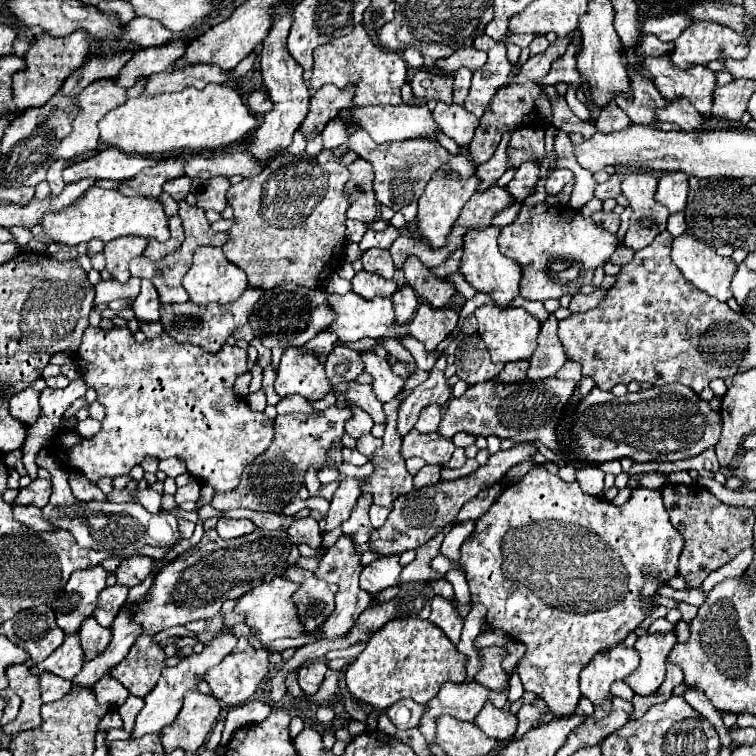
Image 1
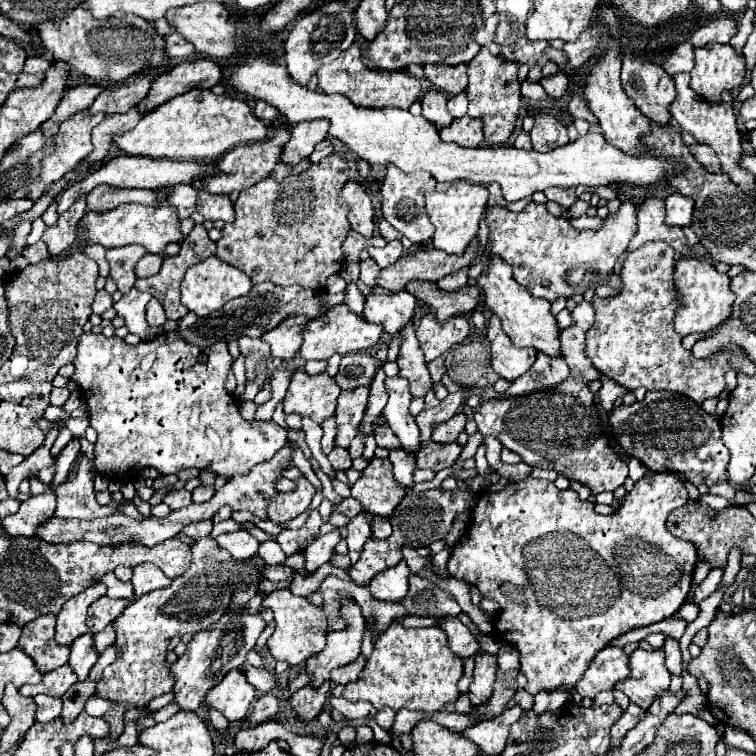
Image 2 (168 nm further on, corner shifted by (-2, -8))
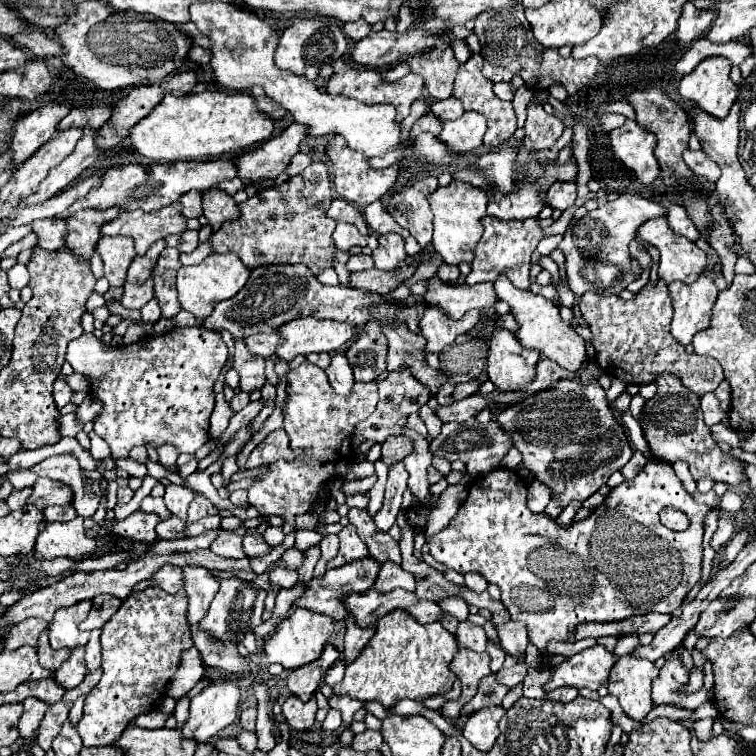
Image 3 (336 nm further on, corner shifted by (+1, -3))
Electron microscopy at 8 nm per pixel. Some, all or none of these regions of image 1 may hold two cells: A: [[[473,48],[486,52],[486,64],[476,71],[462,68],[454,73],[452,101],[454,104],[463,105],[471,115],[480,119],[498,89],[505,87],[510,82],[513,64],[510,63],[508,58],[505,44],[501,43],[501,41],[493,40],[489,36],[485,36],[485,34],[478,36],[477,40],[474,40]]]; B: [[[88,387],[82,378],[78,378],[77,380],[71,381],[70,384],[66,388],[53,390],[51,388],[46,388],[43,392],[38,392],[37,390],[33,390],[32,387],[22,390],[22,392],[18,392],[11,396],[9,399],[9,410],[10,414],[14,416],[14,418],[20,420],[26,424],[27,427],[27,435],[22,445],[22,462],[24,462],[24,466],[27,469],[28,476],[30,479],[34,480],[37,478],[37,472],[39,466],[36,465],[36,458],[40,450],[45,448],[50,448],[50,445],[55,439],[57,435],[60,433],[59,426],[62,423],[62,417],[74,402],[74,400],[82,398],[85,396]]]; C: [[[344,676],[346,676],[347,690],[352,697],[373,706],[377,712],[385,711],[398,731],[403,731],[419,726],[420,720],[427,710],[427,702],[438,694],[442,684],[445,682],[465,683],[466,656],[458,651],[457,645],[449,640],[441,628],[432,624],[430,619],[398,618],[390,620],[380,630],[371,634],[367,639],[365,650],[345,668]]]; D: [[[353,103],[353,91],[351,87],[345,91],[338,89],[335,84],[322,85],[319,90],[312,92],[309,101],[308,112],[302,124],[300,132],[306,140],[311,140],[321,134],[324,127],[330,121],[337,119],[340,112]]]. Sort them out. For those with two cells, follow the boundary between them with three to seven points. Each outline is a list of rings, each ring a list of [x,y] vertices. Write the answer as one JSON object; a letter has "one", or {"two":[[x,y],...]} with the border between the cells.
{"A":{"two":[[473,71],[469,88],[463,105]]},"B":{"two":[[41,393],[38,398],[39,415],[27,427]]},"C":{"two":[[426,705],[406,697],[390,705],[385,711]]},"D":"one"}

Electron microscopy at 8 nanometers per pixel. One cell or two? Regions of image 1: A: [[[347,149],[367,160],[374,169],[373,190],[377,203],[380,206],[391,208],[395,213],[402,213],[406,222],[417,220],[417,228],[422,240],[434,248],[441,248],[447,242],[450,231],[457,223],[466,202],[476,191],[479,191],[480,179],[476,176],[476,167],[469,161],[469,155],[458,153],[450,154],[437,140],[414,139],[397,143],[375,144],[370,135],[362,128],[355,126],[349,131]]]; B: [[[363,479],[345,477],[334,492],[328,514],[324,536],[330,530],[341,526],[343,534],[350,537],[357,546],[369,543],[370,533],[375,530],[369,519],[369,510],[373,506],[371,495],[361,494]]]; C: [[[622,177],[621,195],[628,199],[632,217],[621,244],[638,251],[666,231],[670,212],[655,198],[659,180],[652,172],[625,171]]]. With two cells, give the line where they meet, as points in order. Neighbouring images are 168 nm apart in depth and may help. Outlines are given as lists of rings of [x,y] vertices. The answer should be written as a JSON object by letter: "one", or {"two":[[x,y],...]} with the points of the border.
{"A":{"two":[[475,174],[463,177],[445,165],[437,169],[429,177],[419,195],[417,219]]},"B":{"two":[[360,493],[348,517],[341,525]]},"C":"one"}

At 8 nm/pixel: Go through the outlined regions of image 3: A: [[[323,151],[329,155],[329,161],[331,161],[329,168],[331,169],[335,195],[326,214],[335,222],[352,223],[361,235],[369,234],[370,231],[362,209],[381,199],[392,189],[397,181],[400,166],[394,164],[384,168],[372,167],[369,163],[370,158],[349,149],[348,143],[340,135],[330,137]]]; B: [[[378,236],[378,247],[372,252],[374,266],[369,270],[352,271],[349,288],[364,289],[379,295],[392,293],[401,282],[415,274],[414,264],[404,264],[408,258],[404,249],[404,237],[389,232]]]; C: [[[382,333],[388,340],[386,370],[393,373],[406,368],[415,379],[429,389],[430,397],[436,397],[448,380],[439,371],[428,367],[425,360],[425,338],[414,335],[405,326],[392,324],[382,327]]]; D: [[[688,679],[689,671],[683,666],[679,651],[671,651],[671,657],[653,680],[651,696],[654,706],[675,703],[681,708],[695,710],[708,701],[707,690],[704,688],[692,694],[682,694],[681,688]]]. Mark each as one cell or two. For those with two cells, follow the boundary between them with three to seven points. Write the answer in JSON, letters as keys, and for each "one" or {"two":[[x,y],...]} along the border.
{"A":{"two":[[335,197],[345,198],[361,209]]},"B":{"two":[[403,264],[392,270],[374,267]]},"C":"one","D":"one"}

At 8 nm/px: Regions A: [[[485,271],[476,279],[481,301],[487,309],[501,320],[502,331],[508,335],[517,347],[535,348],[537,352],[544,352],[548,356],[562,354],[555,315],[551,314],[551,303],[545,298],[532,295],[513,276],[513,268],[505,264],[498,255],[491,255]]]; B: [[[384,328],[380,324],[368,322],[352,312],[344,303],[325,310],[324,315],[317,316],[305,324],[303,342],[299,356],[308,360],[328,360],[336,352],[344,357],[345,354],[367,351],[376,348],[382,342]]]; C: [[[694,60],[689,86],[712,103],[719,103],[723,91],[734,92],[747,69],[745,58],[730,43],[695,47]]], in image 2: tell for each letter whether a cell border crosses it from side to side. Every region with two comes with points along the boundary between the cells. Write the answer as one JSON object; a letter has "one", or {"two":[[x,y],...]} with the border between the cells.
{"A":"one","B":"one","C":"one"}

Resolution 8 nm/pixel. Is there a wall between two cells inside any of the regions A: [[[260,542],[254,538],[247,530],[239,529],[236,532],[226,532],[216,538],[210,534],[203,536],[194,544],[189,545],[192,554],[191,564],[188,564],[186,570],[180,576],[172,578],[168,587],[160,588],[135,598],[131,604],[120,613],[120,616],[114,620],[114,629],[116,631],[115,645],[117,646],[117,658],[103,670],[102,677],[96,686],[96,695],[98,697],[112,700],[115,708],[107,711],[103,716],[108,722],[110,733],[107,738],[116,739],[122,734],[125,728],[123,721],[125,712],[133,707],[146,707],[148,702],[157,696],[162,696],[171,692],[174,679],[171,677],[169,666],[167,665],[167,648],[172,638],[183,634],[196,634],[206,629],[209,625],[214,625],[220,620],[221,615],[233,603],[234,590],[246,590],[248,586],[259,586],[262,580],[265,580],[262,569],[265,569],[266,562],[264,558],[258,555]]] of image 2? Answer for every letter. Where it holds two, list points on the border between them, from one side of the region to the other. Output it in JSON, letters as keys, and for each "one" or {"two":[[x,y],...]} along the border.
{"A":{"two":[[215,538],[215,541],[234,559],[241,560],[256,554]]}}

